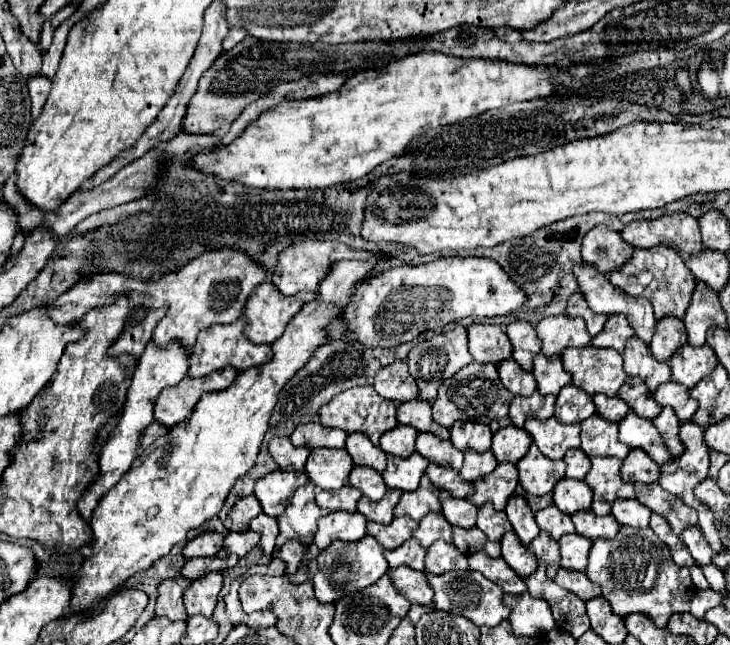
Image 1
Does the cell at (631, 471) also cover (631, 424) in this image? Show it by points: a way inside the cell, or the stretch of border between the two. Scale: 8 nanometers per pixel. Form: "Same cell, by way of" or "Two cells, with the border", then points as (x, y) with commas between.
Two cells, with the border (631, 449), (643, 449), (643, 451), (645, 451), (645, 453), (647, 453), (647, 455), (649, 455), (651, 459), (654, 459), (660, 466)

